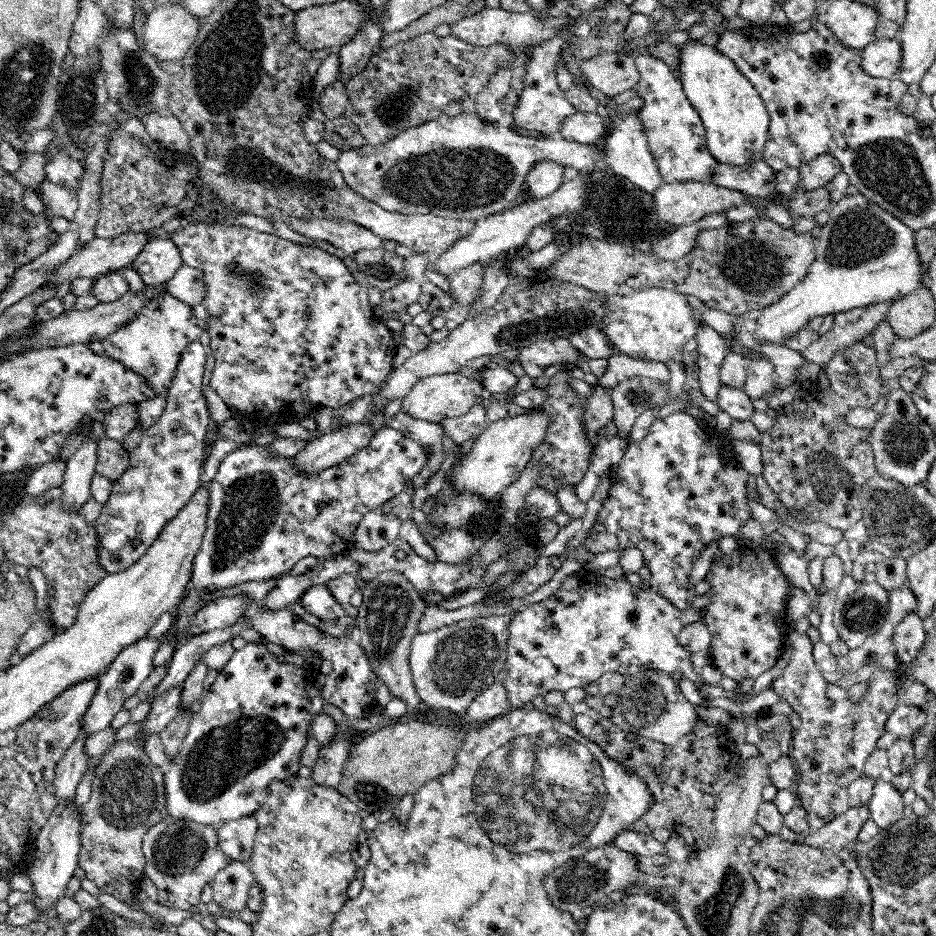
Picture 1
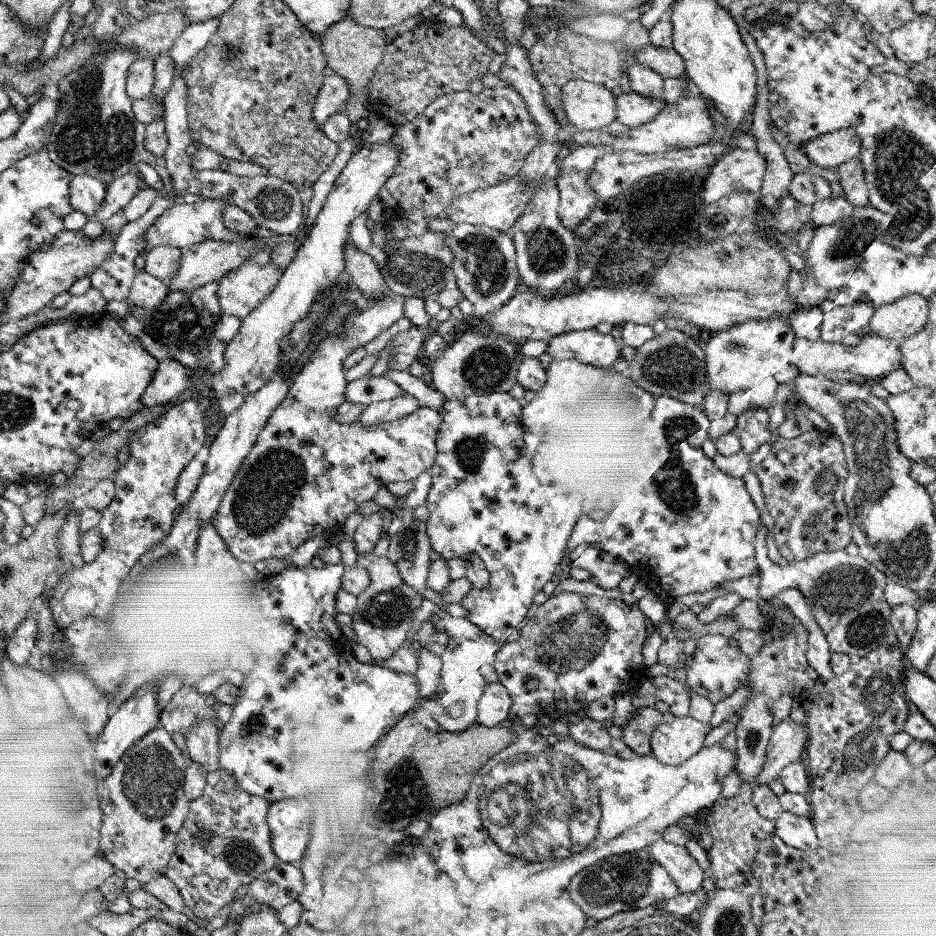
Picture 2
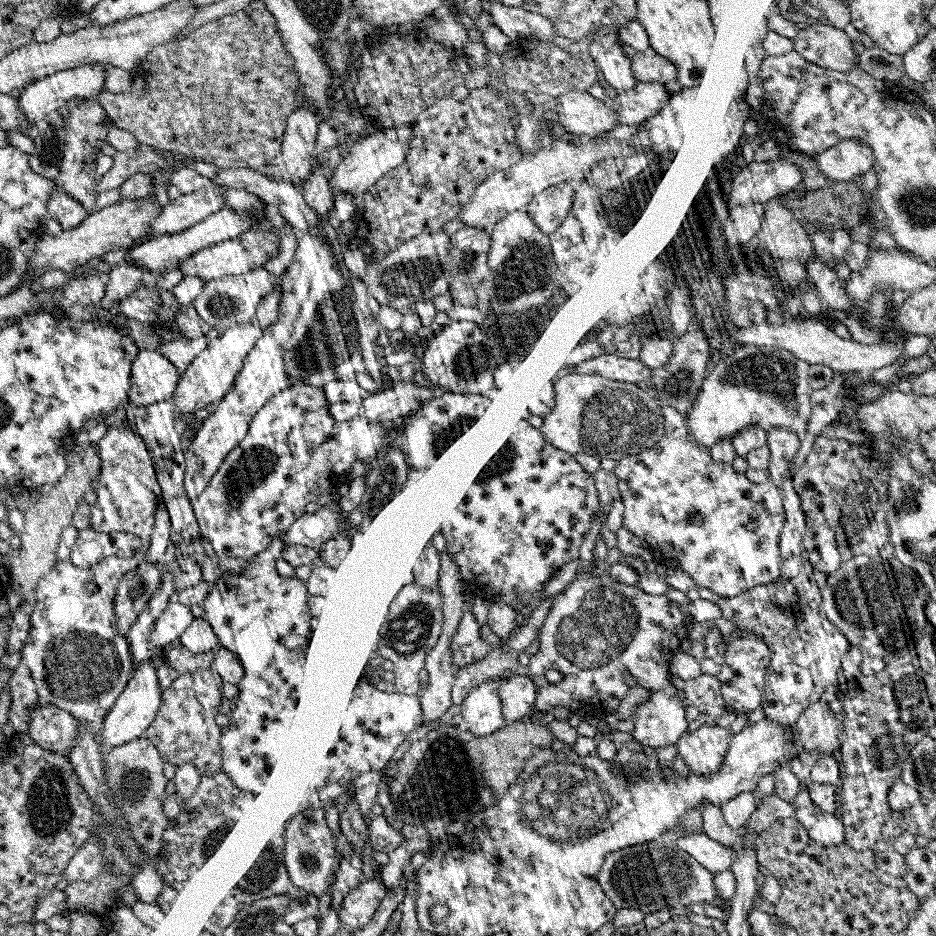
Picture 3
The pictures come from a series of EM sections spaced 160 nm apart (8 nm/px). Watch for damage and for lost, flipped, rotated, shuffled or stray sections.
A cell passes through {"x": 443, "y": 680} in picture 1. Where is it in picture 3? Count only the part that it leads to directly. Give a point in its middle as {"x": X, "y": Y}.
{"x": 480, "y": 708}

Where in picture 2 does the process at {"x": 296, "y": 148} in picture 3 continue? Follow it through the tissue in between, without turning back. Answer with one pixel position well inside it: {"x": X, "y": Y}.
{"x": 334, "y": 94}

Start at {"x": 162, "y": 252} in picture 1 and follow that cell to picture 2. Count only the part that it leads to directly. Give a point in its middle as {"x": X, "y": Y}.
{"x": 161, "y": 262}

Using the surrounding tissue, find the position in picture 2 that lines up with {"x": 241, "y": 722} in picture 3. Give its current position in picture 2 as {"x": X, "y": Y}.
{"x": 267, "y": 720}

